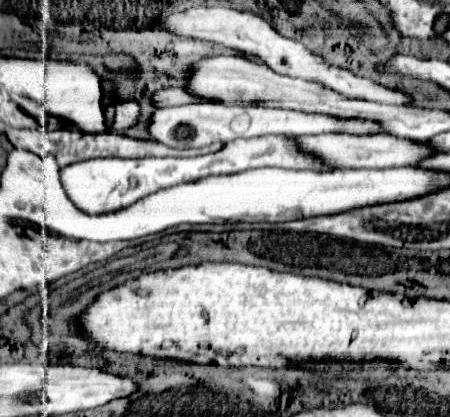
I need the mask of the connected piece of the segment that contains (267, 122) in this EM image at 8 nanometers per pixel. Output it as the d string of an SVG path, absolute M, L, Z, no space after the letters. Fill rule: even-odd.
M184 104L170 108L156 108L152 112L148 134L168 146L168 148L204 148L214 142L228 144L236 138L254 138L264 134L288 134L288 136L310 136L310 134L356 134L356 136L372 136L382 134L384 130L372 120L342 120L326 114L300 114L292 110L270 110L270 108L238 108L238 106L222 106L222 104Z

